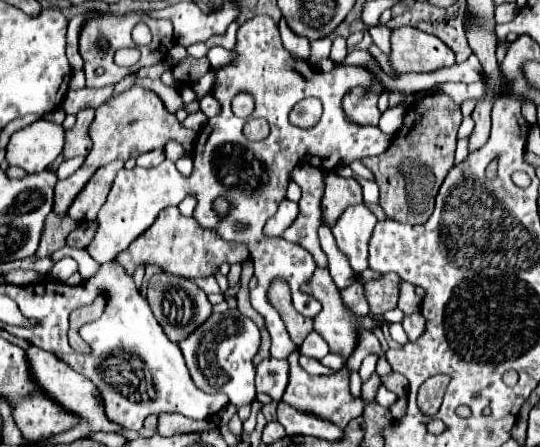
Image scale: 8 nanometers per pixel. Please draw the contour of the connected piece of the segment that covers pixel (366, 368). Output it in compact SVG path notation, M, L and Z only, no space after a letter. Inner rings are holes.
M373 354L367 356L364 359L359 369L359 374L362 383L366 382L369 379L369 377L375 372L377 360L378 360L377 355L373 355Z

